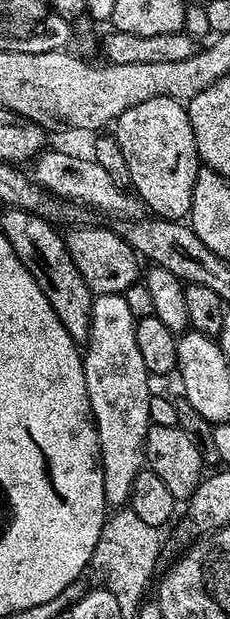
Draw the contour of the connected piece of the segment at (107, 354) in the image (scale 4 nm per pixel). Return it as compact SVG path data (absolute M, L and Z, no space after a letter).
M123 294L92 299L91 333L82 353L83 369L99 439L99 467L103 470L105 498L111 506L123 506L130 501L133 478L137 478L137 474L145 468L145 434L152 425L149 418L152 381L137 346L135 322L136 318Z

